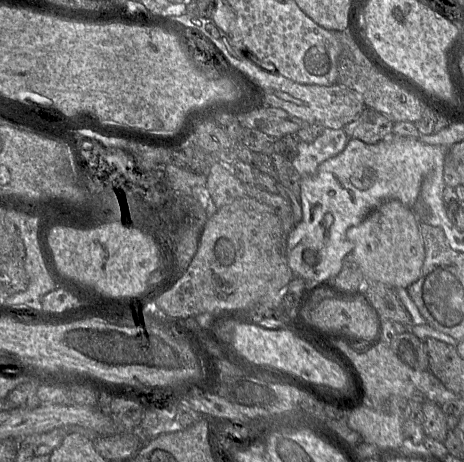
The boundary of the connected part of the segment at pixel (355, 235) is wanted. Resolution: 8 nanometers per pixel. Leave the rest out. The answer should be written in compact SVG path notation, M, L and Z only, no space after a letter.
M388 200L375 208L360 224L346 232L352 243L352 258L366 282L381 282L392 287L407 288L421 276L425 248L419 233L419 218L399 200Z

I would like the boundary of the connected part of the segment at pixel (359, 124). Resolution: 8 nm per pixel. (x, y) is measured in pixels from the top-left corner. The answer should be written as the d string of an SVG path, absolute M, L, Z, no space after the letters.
M373 108L364 110L343 129L349 138L359 139L367 144L375 144L389 138L394 122Z

